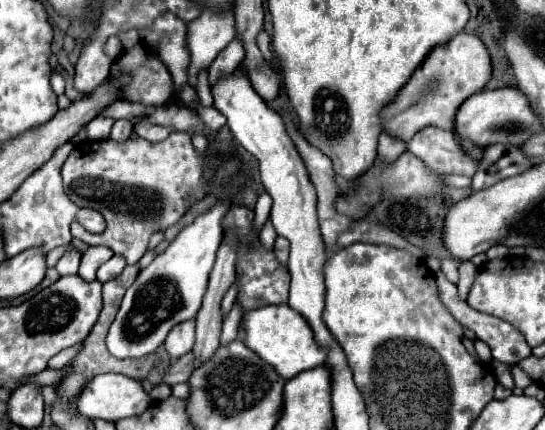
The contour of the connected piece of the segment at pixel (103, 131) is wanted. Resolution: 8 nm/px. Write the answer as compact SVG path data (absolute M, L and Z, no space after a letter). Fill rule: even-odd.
M97 116L95 120L91 120L87 126L89 140L107 140L113 122L115 122L113 118L103 118L103 116Z

